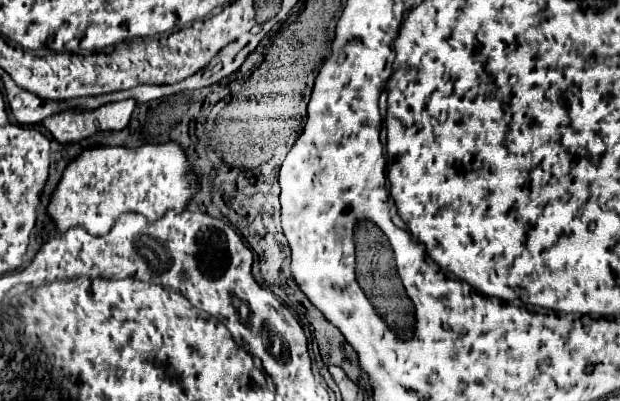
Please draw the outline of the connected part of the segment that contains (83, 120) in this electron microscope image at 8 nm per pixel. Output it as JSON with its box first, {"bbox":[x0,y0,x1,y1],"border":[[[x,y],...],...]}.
{"bbox":[44,101,134,143],"border":[[[116,101],[102,105],[96,111],[64,111],[48,117],[44,127],[58,143],[80,143],[96,131],[122,131],[134,111],[134,101]]]}

